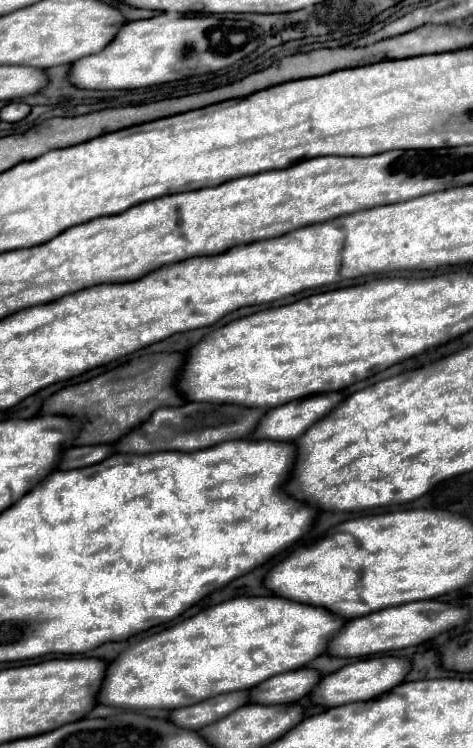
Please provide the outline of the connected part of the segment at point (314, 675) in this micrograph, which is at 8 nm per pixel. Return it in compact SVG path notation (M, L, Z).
M295 670L273 676L263 684L247 690L251 704L291 704L301 700L311 692L311 688L319 682L321 674L315 670Z

